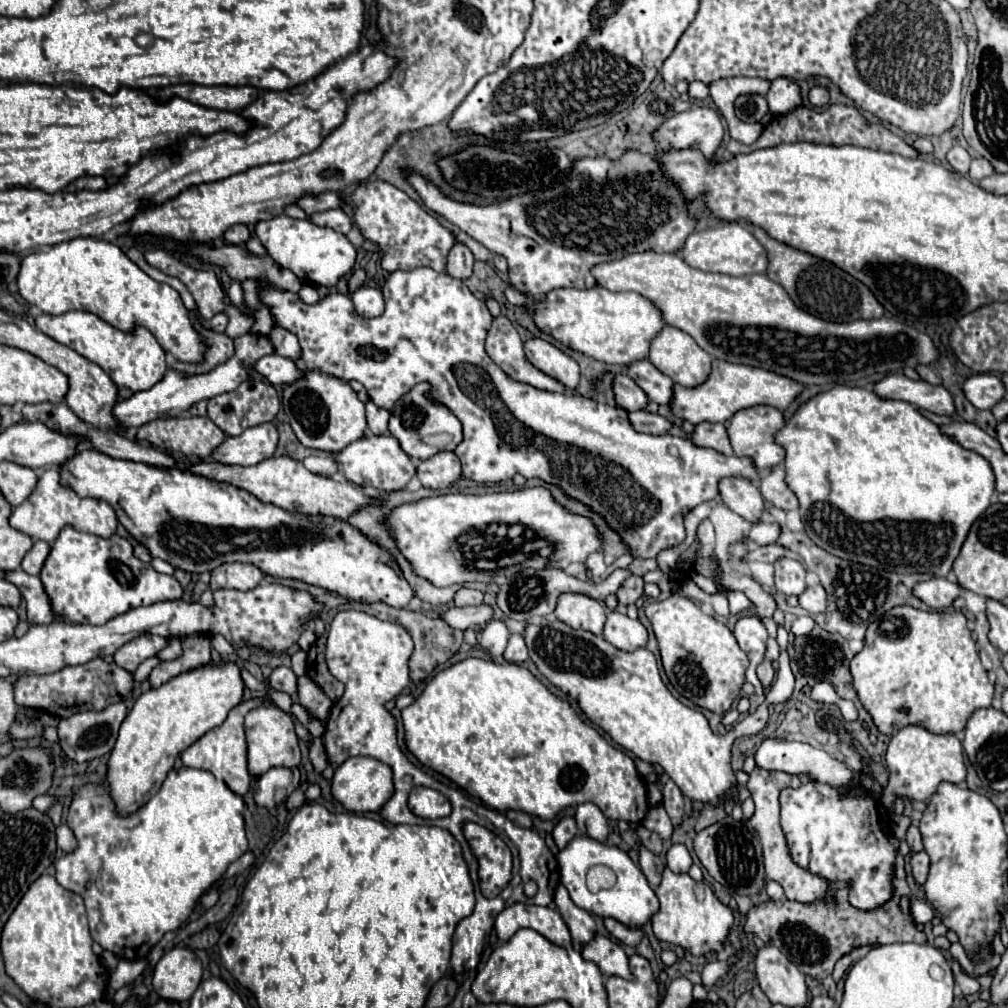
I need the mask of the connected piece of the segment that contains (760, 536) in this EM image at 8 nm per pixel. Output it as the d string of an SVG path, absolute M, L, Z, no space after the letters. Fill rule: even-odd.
M758 520L752 524L750 530L750 540L756 542L758 546L766 546L766 544L774 544L780 536L780 524L772 522L772 520Z

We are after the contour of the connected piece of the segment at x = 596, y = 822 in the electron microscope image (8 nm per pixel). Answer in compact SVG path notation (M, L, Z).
M592 802L578 804L574 818L576 818L580 834L590 836L590 838L600 840L600 842L606 840L606 836L608 836L608 822L606 822L602 810L596 804L592 804Z

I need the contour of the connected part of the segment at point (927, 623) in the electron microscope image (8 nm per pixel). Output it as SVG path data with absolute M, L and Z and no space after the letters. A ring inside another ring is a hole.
M896 606L892 610L888 610L882 618L874 620L868 630L866 630L866 644L862 648L862 652L858 652L852 662L850 662L850 672L852 672L852 678L854 678L854 688L858 692L858 698L860 702L864 704L864 708L870 712L876 728L890 736L892 732L904 728L904 726L910 726L910 724L918 724L918 726L924 726L928 728L930 732L934 734L956 734L960 730L964 730L966 726L966 720L970 718L970 714L978 708L988 708L992 704L992 698L994 698L994 684L988 680L988 672L984 670L982 662L980 662L980 656L978 656L978 650L976 650L976 642L972 638L972 632L968 630L968 620L962 612L924 612L924 610L916 610L912 606Z

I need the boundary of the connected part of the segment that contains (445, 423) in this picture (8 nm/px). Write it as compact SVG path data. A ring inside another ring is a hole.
M418 384L414 386L414 390L410 390L410 394L404 394L394 408L390 410L390 434L400 442L400 448L412 458L412 460L424 460L434 456L440 450L454 450L458 446L458 442L462 440L462 426L458 422L458 418L454 418L454 414L450 414L450 410L446 410L440 404L432 404L424 392L430 390L430 386L426 384ZM438 434L438 448L430 446L426 442L422 442L422 438L426 436L434 436Z

